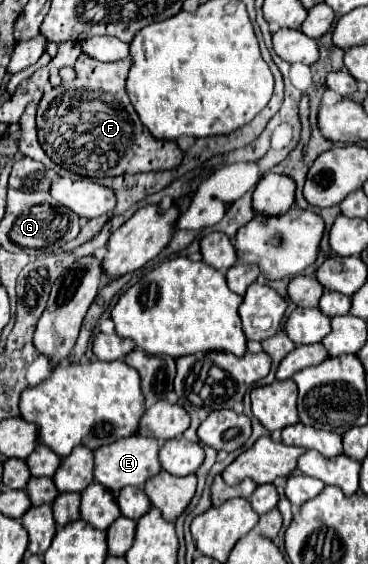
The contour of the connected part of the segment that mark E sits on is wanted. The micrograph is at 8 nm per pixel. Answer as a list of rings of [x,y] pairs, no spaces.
[[[134,433],[132,437],[118,439],[108,447],[98,447],[94,451],[94,479],[102,483],[110,491],[120,491],[126,485],[144,485],[144,481],[160,471],[158,463],[158,449],[160,443],[154,437],[142,437]]]

